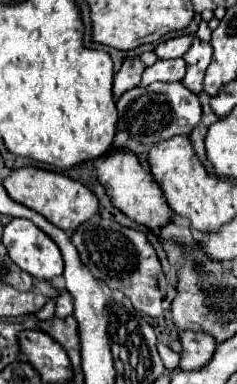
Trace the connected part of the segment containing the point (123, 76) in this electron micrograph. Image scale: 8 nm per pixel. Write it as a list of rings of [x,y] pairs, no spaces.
[[[128,58],[124,60],[120,72],[114,76],[114,98],[120,98],[126,90],[136,88],[140,84],[142,72],[144,72],[144,64],[140,58]]]

